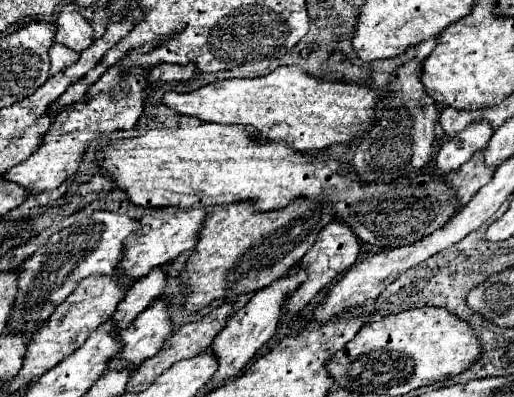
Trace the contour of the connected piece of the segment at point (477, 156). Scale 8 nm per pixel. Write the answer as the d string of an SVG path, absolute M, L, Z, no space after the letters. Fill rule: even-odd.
M474 153L468 163L462 165L456 173L448 173L446 181L458 189L458 199L462 205L466 205L480 187L484 187L496 169L488 169L484 165L484 153Z

